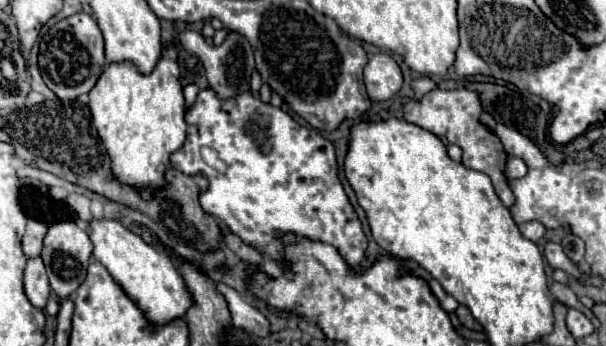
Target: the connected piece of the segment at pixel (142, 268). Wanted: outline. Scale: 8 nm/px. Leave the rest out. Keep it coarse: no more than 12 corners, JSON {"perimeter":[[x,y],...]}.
{"perimeter":[[120,221],[90,223],[94,259],[152,325],[194,299],[174,261]]}

